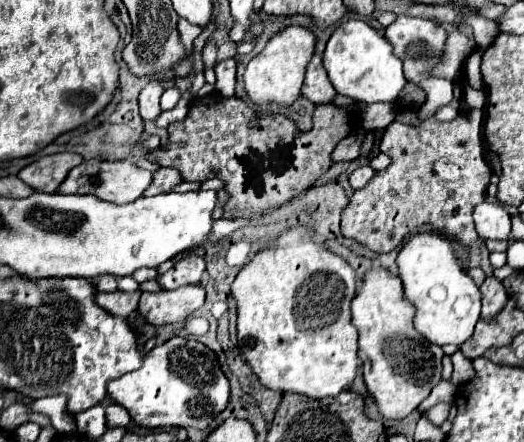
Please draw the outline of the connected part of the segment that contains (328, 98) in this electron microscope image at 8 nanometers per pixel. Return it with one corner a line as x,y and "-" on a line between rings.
314,55
312,61
308,63
308,71
306,71
306,79
302,85
302,95
312,101
314,105
324,105
324,103
332,103
336,91
330,85
330,79
326,75
326,69
322,65
322,57

